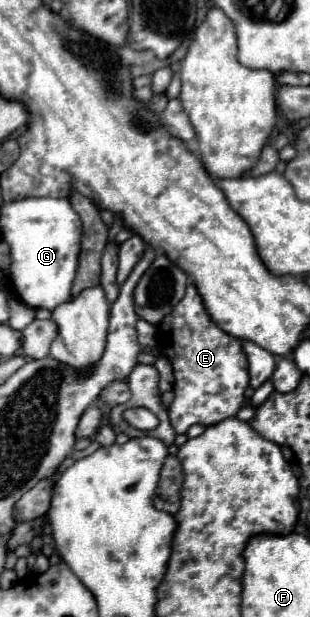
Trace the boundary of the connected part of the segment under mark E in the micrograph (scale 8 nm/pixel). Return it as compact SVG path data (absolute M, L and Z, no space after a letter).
M193 283L187 285L185 297L161 321L157 345L173 365L175 399L169 407L169 419L175 433L187 433L187 429L195 423L215 425L227 417L237 415L249 385L247 357L243 353L241 341L227 335L213 323Z

